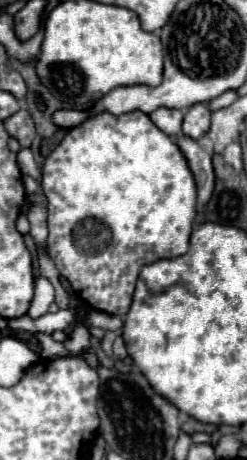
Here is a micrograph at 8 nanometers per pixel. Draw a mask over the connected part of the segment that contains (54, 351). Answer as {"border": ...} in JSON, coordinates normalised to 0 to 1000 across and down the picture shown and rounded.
{"border":[[[146,726],[146,735],[162,739],[170,748],[170,778],[251,778],[251,774],[300,774],[283,770],[259,748],[243,743],[219,743],[194,726]]]}

